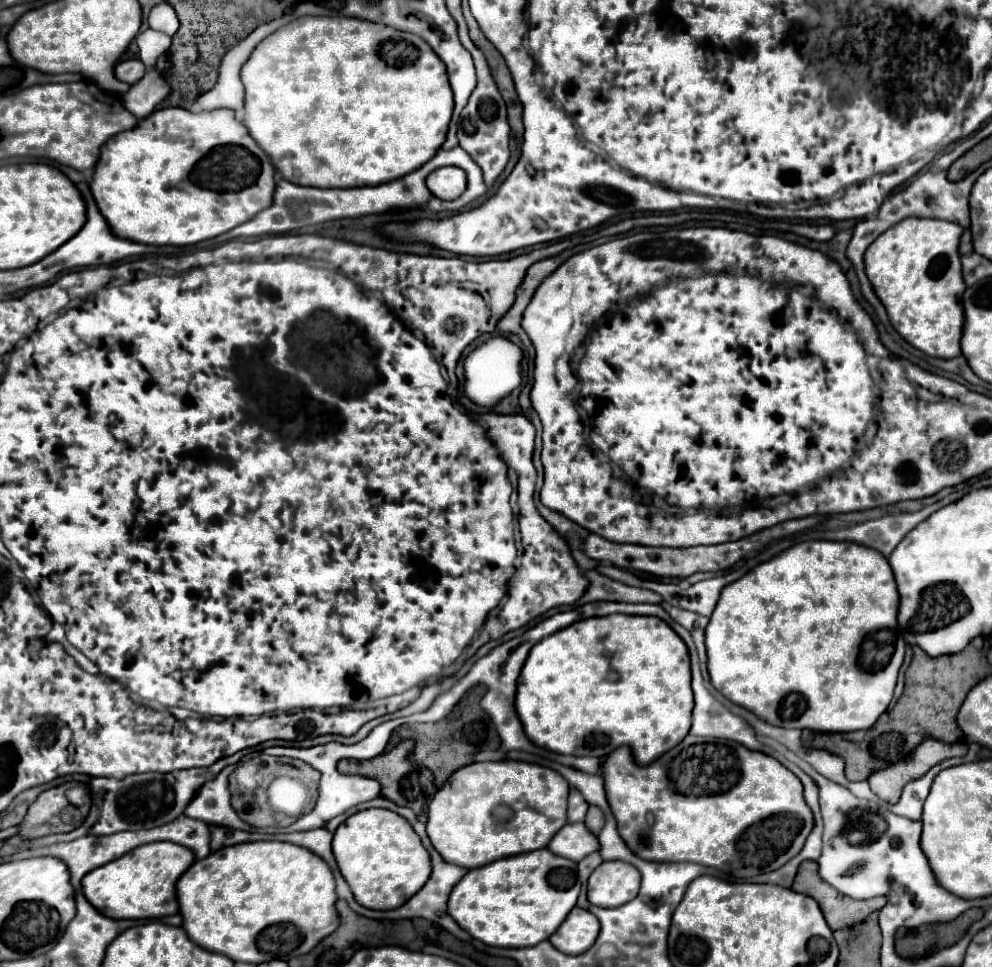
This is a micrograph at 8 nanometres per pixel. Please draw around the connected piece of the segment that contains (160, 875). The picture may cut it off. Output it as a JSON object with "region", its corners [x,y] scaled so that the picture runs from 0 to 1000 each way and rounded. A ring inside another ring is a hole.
{"region":[[[175,871],[143,873],[123,887],[117,887],[115,891],[87,904],[87,908],[83,908],[85,927],[93,937],[97,937],[101,945],[107,945],[111,949],[165,949],[179,943],[177,912],[194,891],[196,883],[188,875],[179,875]]]}

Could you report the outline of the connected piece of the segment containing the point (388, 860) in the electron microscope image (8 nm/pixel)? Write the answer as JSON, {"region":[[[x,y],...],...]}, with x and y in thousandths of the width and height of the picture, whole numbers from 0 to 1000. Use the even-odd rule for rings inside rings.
{"region":[[[373,836],[355,842],[339,860],[335,879],[345,906],[361,929],[361,935],[377,941],[393,941],[415,929],[433,908],[433,883],[409,846],[395,838]]]}

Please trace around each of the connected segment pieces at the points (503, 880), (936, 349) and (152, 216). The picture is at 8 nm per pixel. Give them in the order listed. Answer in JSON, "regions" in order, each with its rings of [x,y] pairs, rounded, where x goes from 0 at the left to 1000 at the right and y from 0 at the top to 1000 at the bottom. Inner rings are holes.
{"regions":[[[[546,877],[472,900],[452,929],[452,945],[488,976],[528,980],[552,972],[581,937],[583,925],[581,891]]],[[[913,225],[903,234],[889,240],[871,261],[873,285],[893,319],[897,335],[901,341],[921,360],[929,362],[942,370],[964,370],[968,368],[968,345],[972,333],[972,321],[968,316],[968,306],[972,302],[970,275],[966,267],[966,246],[970,236],[958,230],[933,228],[933,225]]],[[[163,112],[103,151],[91,196],[117,244],[153,254],[190,254],[218,246],[270,215],[278,194],[276,180],[272,161],[252,143],[234,114],[196,118],[185,112]]]]}

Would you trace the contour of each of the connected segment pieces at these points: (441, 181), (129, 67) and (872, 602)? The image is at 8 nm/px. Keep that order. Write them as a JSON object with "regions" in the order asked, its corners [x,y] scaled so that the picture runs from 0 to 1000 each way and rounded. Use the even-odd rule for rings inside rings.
{"regions":[[[[450,172],[450,174],[442,174],[433,180],[433,184],[429,186],[433,199],[446,207],[460,207],[468,201],[470,196],[470,178]]],[[[127,62],[117,68],[117,81],[127,87],[137,87],[145,77],[145,66],[141,62]]],[[[817,558],[806,560],[780,577],[760,585],[756,592],[752,592],[746,600],[732,606],[726,614],[724,627],[716,637],[716,645],[712,649],[712,670],[714,670],[714,695],[720,711],[738,724],[740,728],[746,728],[766,740],[768,745],[776,747],[778,751],[788,753],[817,753],[825,757],[859,757],[859,755],[875,755],[885,745],[887,738],[893,736],[899,716],[903,709],[905,693],[911,683],[911,670],[913,664],[905,651],[905,610],[901,606],[901,594],[897,589],[895,579],[885,573],[885,569],[877,569],[875,565],[863,563],[863,560],[839,560],[839,558]],[[867,672],[885,672],[891,674],[891,691],[885,695],[873,695],[865,689],[865,676]]]]}

